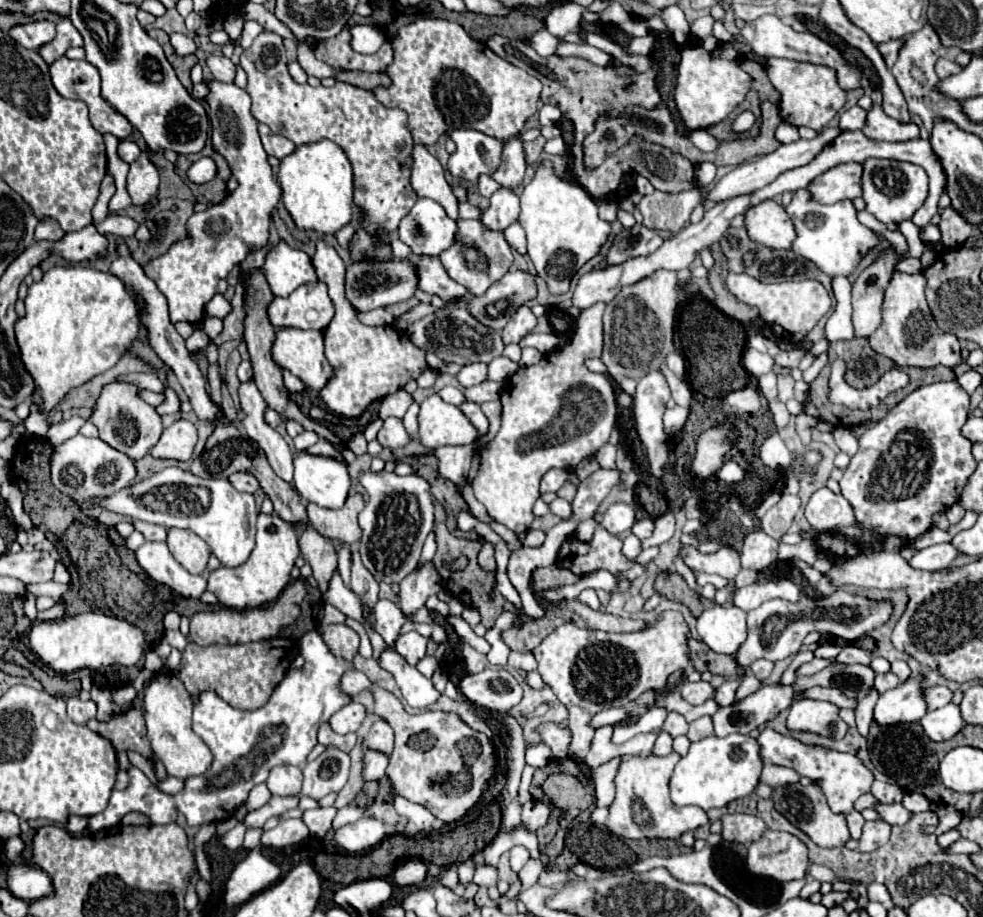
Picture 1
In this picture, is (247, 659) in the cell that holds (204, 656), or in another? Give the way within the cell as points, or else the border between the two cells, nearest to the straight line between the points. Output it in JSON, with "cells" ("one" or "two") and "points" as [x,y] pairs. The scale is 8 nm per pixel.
{"cells":"one","points":[[225,658]]}

